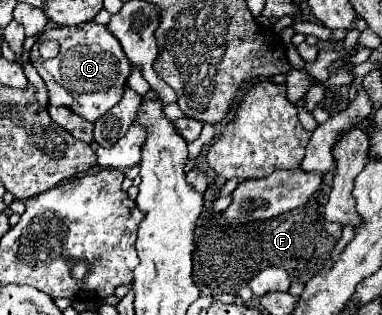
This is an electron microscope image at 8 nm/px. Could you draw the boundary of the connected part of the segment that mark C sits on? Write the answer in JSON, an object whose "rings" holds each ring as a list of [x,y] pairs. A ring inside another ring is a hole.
{"rings":[[[97,23],[51,27],[43,31],[31,49],[31,63],[47,87],[49,105],[67,107],[91,123],[119,103],[119,95],[123,95],[123,83],[131,75],[131,63],[123,51],[119,51],[119,43],[111,39],[111,33],[105,25]],[[49,39],[59,43],[59,53],[53,59],[43,59],[39,55],[39,47]]]}

